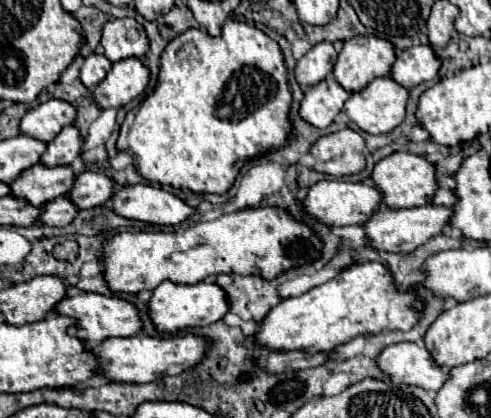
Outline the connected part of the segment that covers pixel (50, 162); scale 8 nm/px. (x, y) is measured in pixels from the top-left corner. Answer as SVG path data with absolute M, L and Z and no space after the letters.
M68 125L54 141L48 143L46 153L42 155L42 163L48 167L70 165L76 157L82 155L82 145L84 137L80 135L80 129L76 125Z

